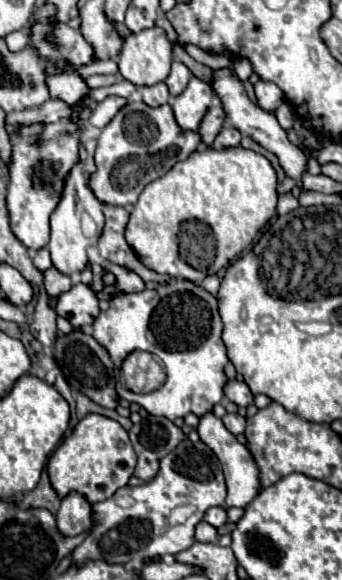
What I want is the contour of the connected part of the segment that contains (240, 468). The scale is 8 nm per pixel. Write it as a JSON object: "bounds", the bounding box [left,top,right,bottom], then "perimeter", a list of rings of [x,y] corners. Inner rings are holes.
{"bounds":[198,411,260,507],"perimeter":[[[212,411],[204,413],[200,417],[198,423],[198,435],[200,441],[206,443],[218,457],[218,461],[222,463],[224,469],[224,477],[226,477],[226,487],[228,487],[228,495],[226,495],[226,507],[246,507],[260,491],[260,483],[258,483],[258,467],[252,459],[252,455],[246,451],[246,447],[242,443],[238,443],[238,439],[224,427],[222,419],[218,419]]]}

